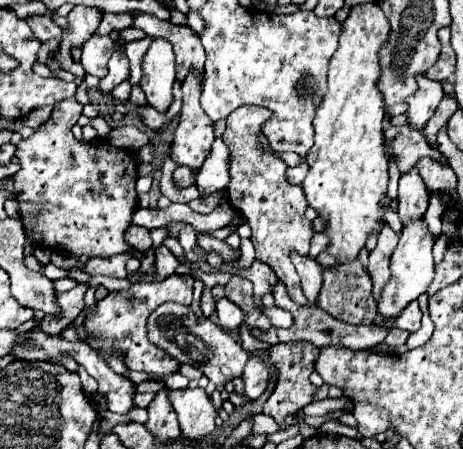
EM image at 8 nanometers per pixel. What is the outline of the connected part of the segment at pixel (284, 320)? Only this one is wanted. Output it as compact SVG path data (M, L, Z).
M255 297L255 307L261 309L261 313L265 313L271 319L273 327L291 327L293 325L293 317L291 317L289 311L275 309L275 307L265 307L259 297Z

